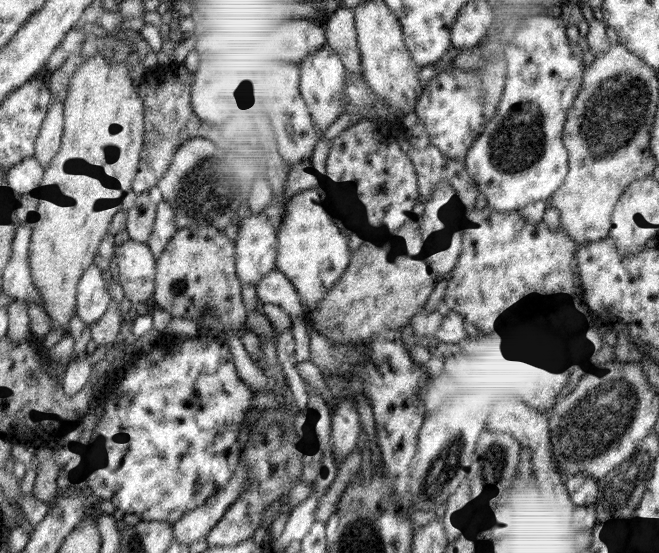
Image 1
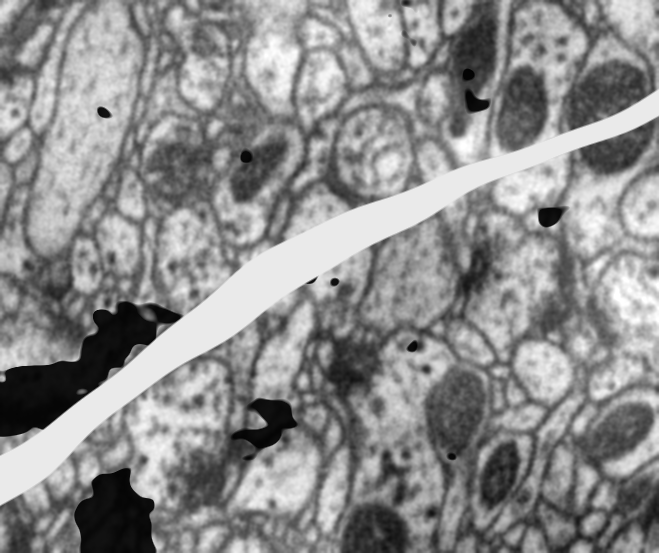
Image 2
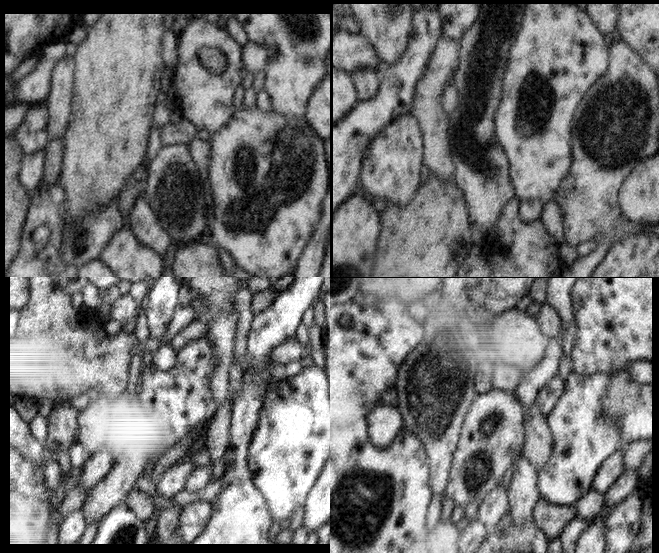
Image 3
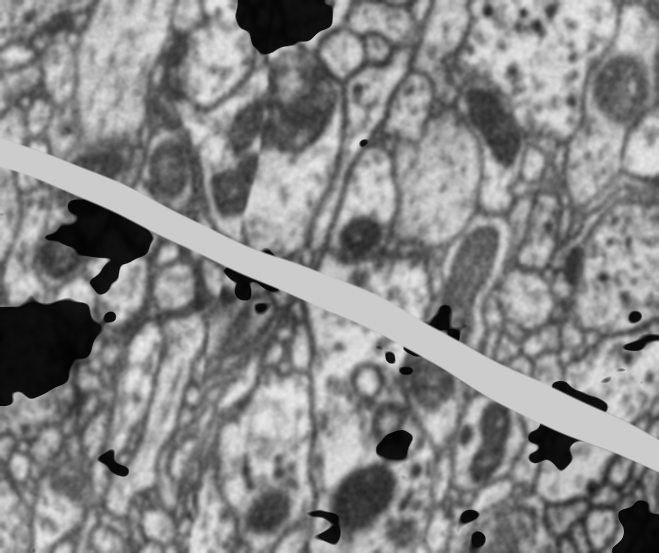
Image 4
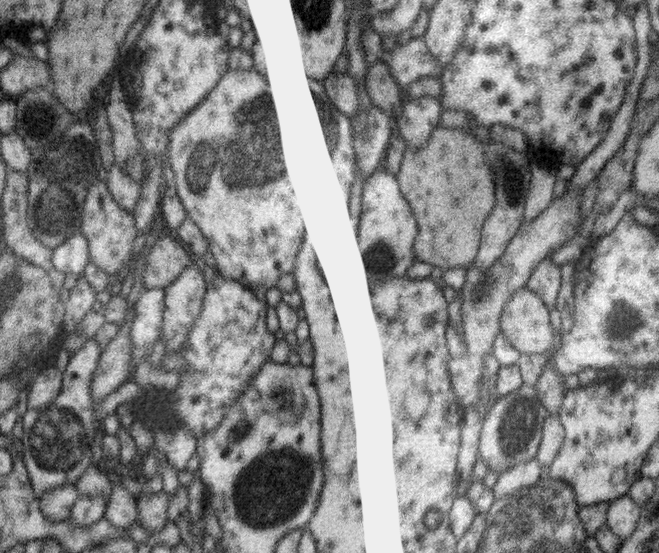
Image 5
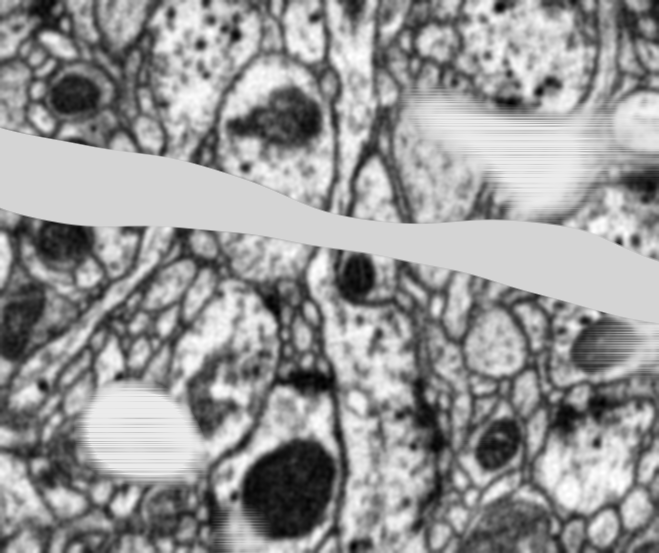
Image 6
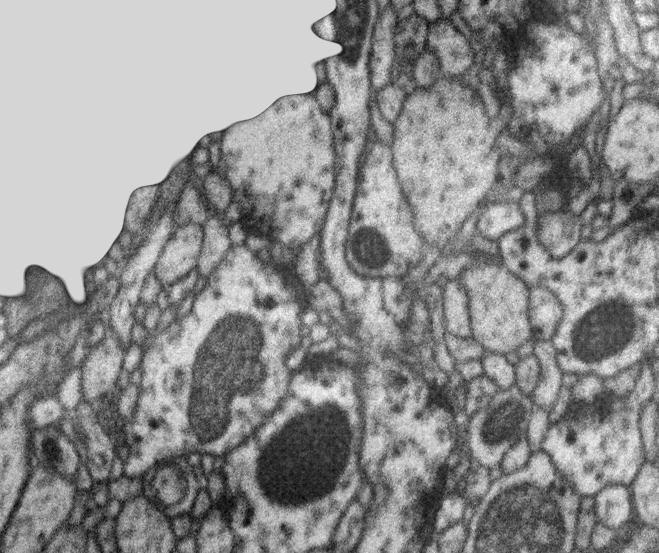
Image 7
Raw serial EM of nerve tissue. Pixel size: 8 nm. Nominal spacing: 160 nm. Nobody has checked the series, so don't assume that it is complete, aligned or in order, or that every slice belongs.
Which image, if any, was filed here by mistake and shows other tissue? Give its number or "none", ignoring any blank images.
none

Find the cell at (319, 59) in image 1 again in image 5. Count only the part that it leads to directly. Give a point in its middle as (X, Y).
(343, 91)

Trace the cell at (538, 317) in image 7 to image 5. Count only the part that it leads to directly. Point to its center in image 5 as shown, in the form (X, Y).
(545, 280)

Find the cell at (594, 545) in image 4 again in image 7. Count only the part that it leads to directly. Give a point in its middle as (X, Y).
(613, 507)

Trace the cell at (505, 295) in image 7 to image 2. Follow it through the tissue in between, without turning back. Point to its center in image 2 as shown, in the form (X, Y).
(548, 372)

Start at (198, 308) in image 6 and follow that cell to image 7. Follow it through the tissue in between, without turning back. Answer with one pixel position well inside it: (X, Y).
(218, 245)

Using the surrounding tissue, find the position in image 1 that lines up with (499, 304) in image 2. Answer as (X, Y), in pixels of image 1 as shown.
(488, 285)

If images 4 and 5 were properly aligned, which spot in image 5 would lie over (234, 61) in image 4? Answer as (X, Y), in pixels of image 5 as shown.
(197, 77)

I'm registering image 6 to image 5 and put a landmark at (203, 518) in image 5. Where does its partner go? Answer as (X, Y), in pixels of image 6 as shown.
(213, 534)

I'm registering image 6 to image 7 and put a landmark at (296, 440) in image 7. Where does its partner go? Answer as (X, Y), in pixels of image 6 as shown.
(292, 457)

